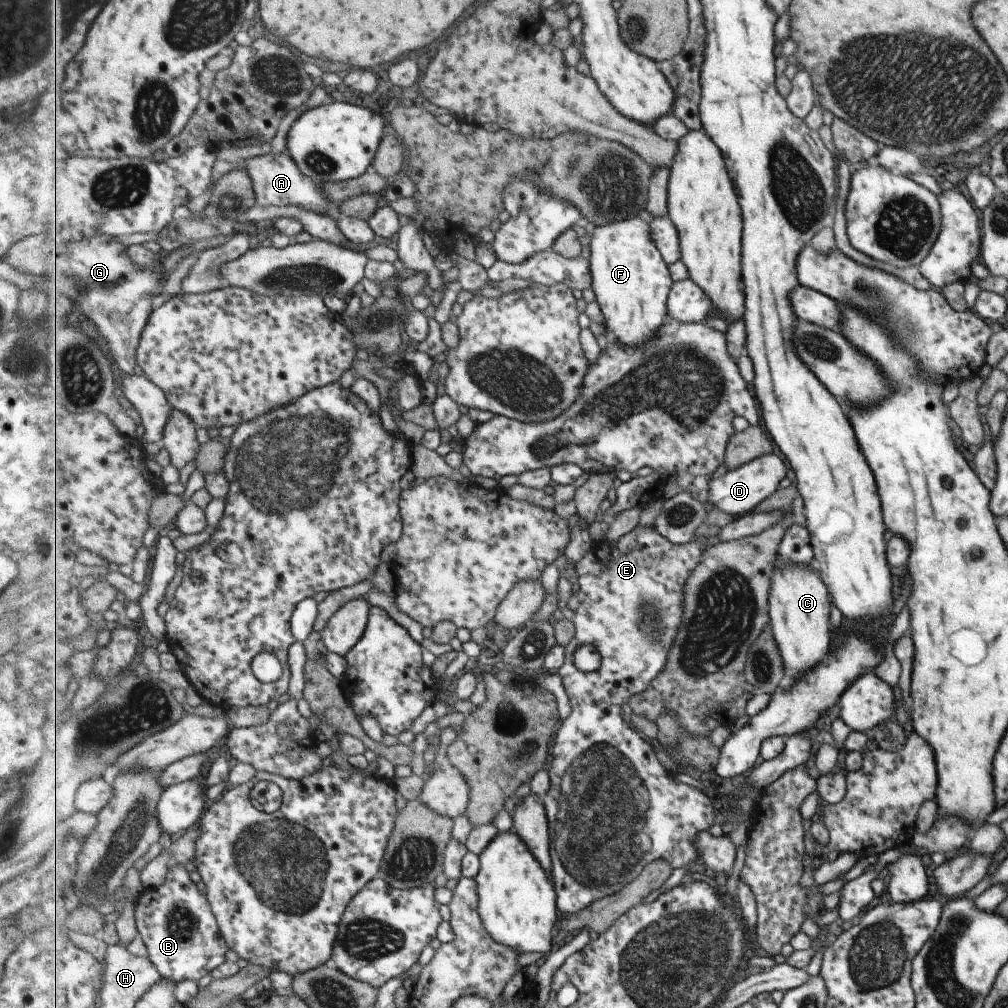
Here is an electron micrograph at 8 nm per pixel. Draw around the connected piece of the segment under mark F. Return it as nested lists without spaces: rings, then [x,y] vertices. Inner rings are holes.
[[[635,216],[623,222],[595,227],[590,238],[592,289],[605,318],[603,324],[607,332],[611,332],[615,339],[629,347],[642,345],[668,322],[668,295],[675,284],[668,262],[665,262],[664,255],[657,248],[656,242],[653,242],[649,226],[641,216]]]

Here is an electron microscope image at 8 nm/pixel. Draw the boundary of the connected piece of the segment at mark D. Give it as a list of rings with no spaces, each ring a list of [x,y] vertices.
[[[777,454],[763,455],[736,470],[728,471],[725,475],[708,480],[709,492],[707,503],[719,511],[734,518],[741,518],[756,510],[761,502],[770,498],[780,489],[781,482],[792,473],[785,468],[785,462]]]

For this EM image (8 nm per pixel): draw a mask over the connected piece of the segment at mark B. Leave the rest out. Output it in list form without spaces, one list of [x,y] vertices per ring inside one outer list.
[[[173,863],[163,886],[139,895],[135,918],[138,933],[148,949],[148,958],[163,979],[198,983],[227,960],[228,943],[221,935],[206,894],[199,892],[189,872],[177,863]]]

